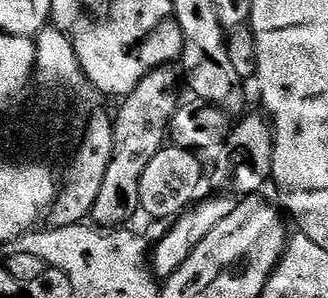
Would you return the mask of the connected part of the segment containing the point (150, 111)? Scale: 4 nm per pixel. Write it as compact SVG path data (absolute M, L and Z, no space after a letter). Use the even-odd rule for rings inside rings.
M164 65L155 71L151 71L147 75L143 75L143 79L139 83L139 87L135 87L135 91L131 91L131 95L120 98L117 114L112 114L113 122L113 154L111 155L111 163L107 163L107 175L103 179L103 187L99 187L99 199L95 199L95 207L93 208L91 217L98 226L101 227L121 227L140 210L139 203L139 179L143 179L143 171L147 171L147 163L151 163L151 159L155 159L155 155L160 149L166 148L167 134L169 132L169 120L175 115L179 104L179 96L177 97L177 81L179 85L179 73L173 65Z

